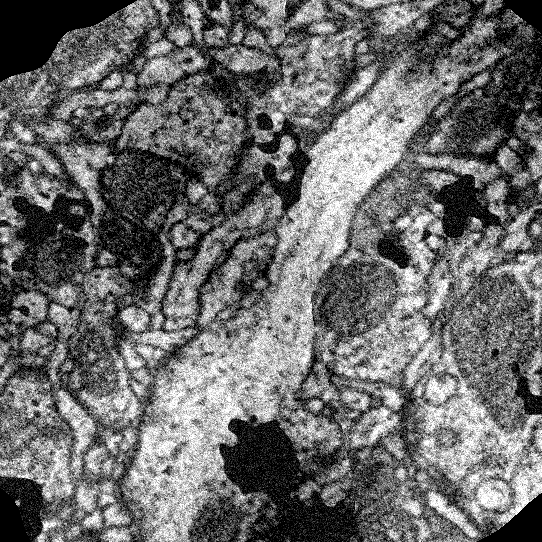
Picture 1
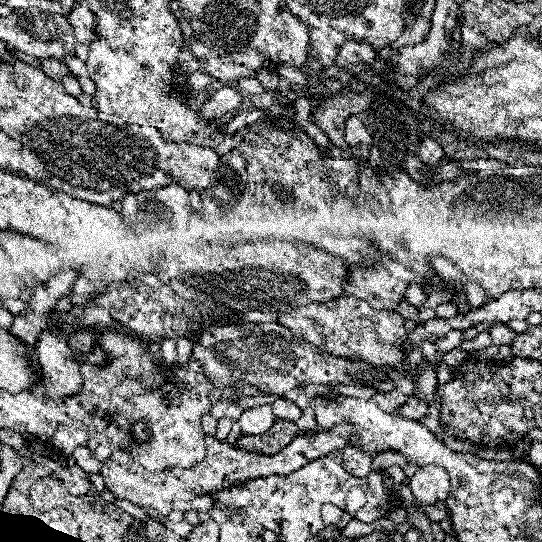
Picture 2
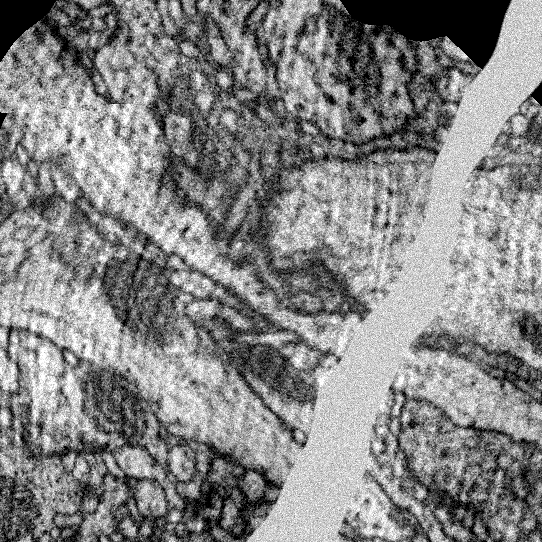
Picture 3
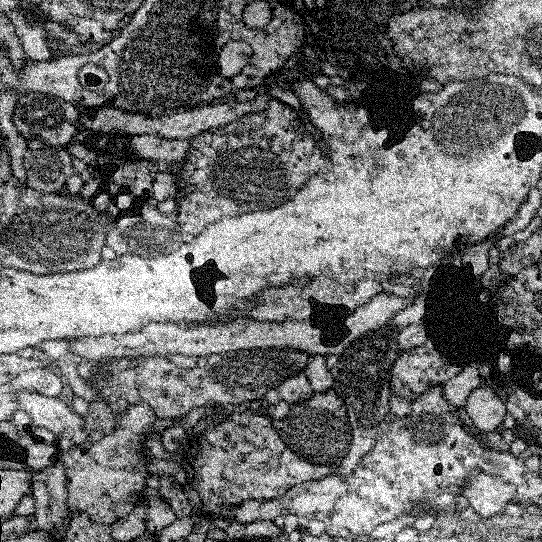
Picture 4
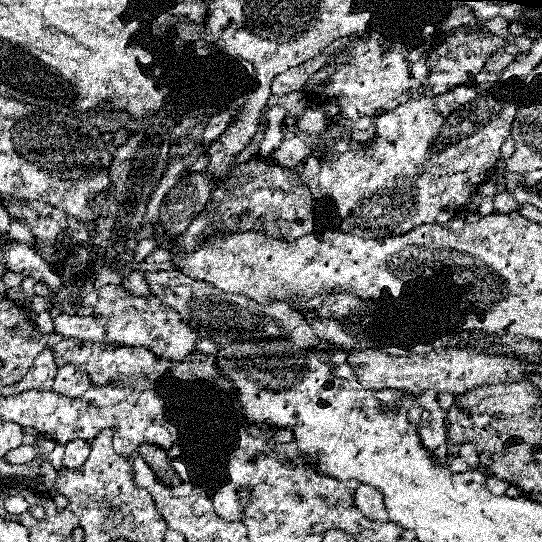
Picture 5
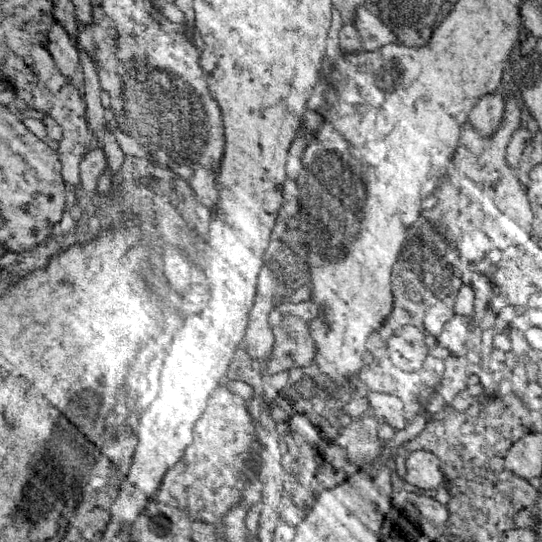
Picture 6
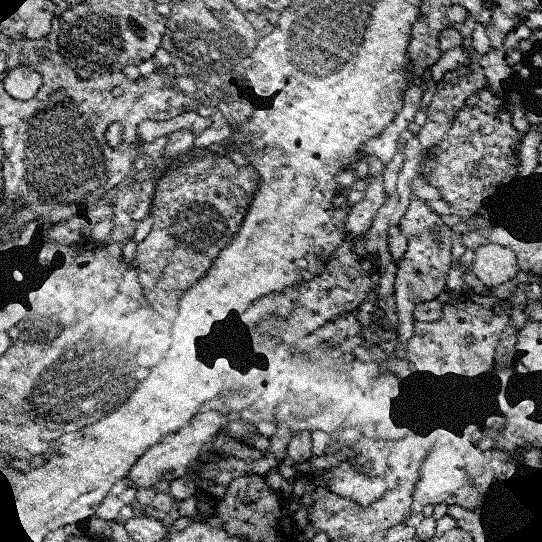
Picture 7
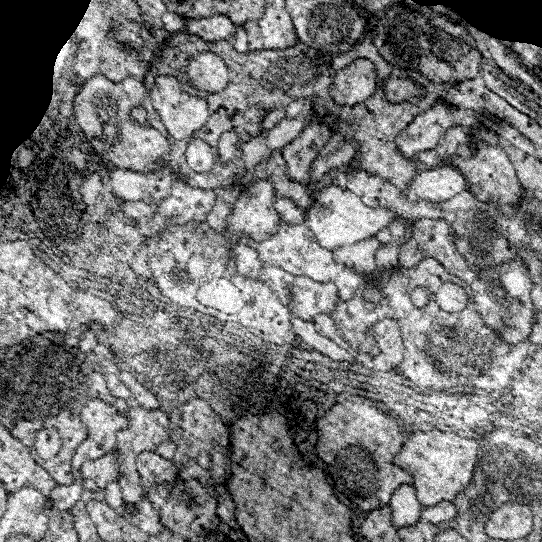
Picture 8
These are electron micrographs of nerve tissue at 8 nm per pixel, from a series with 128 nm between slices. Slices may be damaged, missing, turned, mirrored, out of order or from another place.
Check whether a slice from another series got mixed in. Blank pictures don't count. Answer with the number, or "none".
8

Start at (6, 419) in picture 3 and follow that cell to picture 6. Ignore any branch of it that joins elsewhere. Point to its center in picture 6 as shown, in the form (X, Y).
(534, 156)

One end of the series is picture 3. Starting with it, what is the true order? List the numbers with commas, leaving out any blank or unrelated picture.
3, 6, 5, 2, 7, 4, 1

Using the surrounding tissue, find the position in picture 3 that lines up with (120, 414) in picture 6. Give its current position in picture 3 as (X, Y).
(507, 355)

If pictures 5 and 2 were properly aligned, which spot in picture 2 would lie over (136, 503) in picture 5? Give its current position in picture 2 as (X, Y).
(276, 488)

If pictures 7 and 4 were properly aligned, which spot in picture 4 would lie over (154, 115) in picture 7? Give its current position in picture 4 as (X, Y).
(274, 61)

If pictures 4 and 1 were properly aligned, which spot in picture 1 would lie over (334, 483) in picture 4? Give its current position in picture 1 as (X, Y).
(98, 155)

